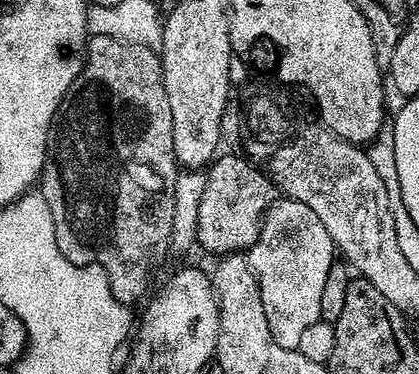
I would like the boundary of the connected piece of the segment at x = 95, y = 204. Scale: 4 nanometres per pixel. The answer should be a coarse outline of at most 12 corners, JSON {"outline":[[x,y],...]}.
{"outline":[[91,35],[38,190],[125,304],[170,254],[159,53]]}

